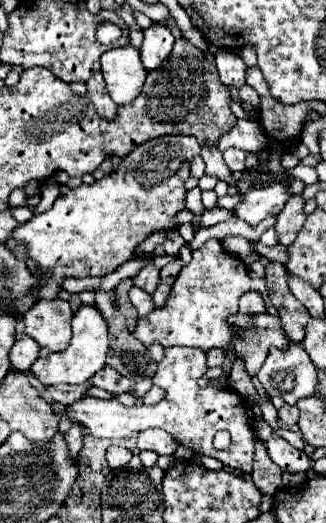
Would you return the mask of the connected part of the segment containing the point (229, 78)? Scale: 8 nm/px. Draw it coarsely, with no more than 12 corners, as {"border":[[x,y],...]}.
{"border":[[236,51],[214,55],[220,81],[228,87],[246,83],[246,65]]}

